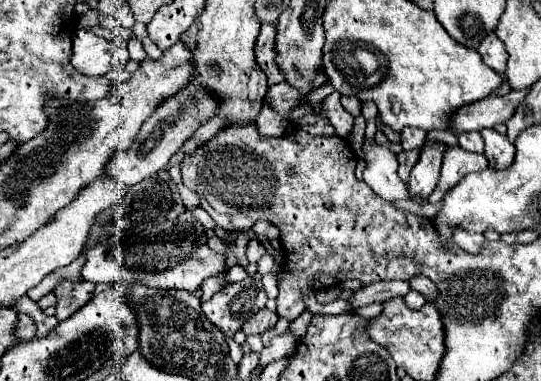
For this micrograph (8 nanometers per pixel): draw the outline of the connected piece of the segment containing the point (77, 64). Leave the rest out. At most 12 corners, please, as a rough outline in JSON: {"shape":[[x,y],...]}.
{"shape":[[76,31],[72,65],[84,75],[110,71],[112,43]]}

